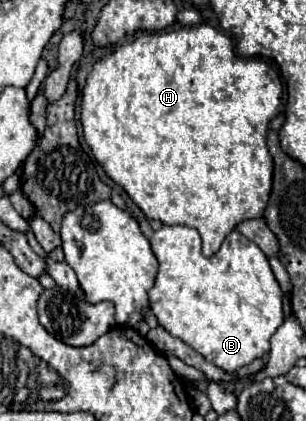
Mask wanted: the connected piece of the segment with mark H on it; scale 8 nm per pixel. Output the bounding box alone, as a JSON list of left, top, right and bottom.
[80,25,282,255]

